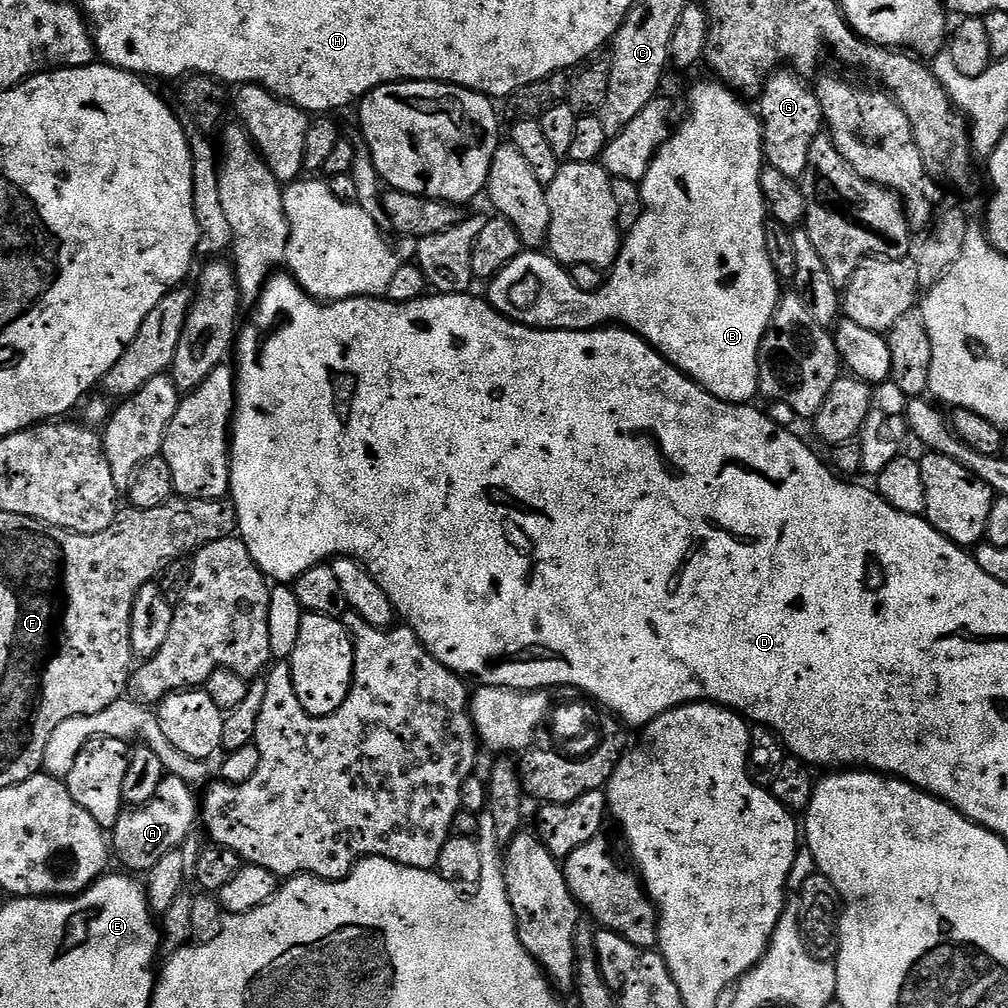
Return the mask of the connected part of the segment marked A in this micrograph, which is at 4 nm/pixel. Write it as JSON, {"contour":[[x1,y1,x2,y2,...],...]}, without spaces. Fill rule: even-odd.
{"contour":[[165,775,154,798,140,808,121,811,118,822,110,830,110,848,132,874,146,874,166,854,177,851,180,843,198,824,198,796,182,778],[140,872,140,873,136,873]]}

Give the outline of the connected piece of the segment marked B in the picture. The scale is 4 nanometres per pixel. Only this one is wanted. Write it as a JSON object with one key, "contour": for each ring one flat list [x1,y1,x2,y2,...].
{"contour":[[711,82,712,84,696,84,692,88,692,93,688,96,688,117,684,121,679,121,678,127,669,135,668,141,662,145,661,148,656,151,656,157,650,162,650,170,646,172,646,178,640,181,640,193,644,199,644,213,638,218,638,222,630,231,623,237,622,247,620,249,620,256,616,260,616,263,612,265,610,271,607,273,604,284,596,292,583,292,575,285,572,280,572,273,565,265,558,263,558,261,552,259,551,255,544,250,524,250,518,258,514,258,514,262,510,262,505,268,495,276,492,281,487,285,488,293,486,293,486,299,495,312,501,312,503,316,508,320,512,320,515,324,525,324,527,328,557,328,558,330,566,330,567,332,591,332,593,328,603,328,605,326,623,326,630,332,635,332,637,336,642,337,644,341,649,344,655,352,660,353,664,359,675,364,684,375,689,376,695,384,699,384,700,387,705,388,706,391,714,398,718,398,722,402,727,404,748,404,749,402,757,399,760,391,760,344,764,340,764,336,768,333,768,327,772,324,772,319,776,313,776,307,779,306,782,299,782,281,777,276,774,266,770,266,770,254,766,254,766,230,764,229,766,223,766,205,764,202,764,195,762,194,762,186,760,185,760,175,762,170,766,167,766,161,764,158,764,130,760,122,759,115,755,111,752,112,743,104,741,97,737,93,733,92,731,88,719,83]]}

